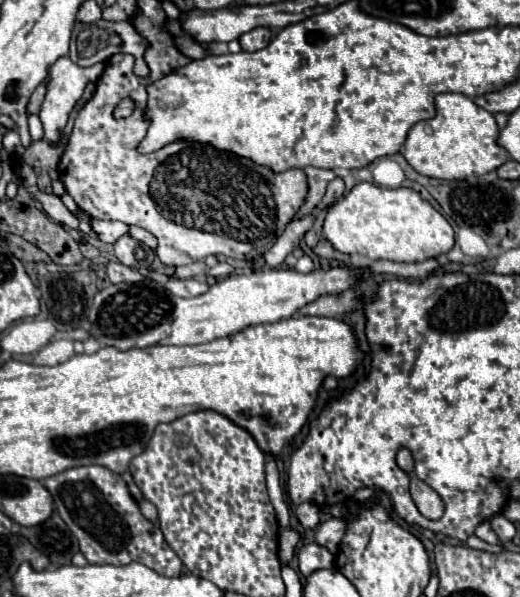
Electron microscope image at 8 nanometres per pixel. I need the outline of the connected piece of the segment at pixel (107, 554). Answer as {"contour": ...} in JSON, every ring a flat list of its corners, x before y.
{"contour":[[101,465,73,467,59,475,47,477,43,485,51,493,57,513,77,537,79,549,89,563,127,565,131,561,139,561,159,575,181,575,181,559,165,543,161,529,141,515,139,505,131,497,121,475]]}

